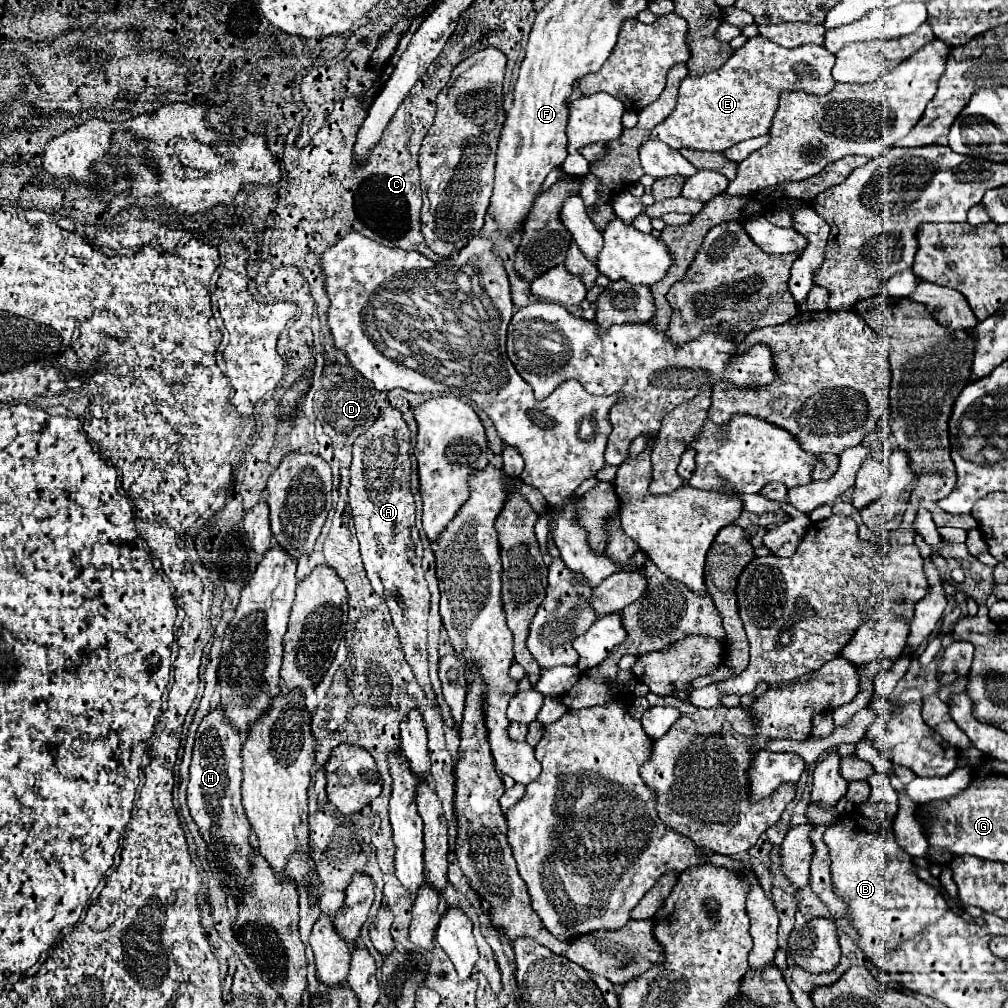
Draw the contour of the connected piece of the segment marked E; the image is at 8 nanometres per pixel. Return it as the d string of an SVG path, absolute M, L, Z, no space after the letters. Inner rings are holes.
M754 36L742 48L738 48L720 70L712 70L700 76L686 76L680 84L680 94L674 112L652 130L650 140L660 140L676 150L680 146L696 150L726 150L742 140L762 136L770 130L782 92L802 90L810 94L828 94L832 90L834 88L832 66L834 56L824 46L802 44L796 48L782 48L776 46L774 42L768 42L762 36Z

